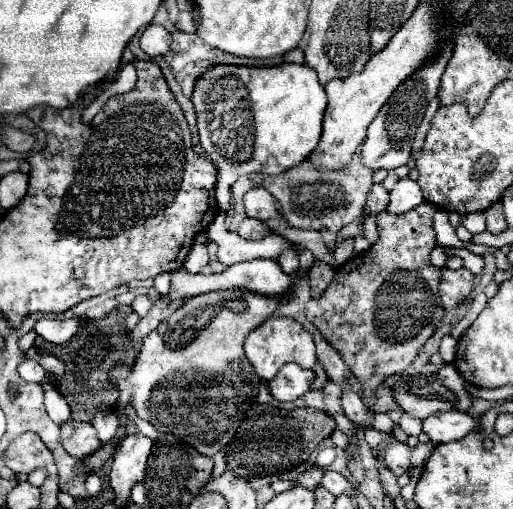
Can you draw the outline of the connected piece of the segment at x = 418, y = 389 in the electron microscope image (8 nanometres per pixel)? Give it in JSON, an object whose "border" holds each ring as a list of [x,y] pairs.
{"border":[[[446,364],[440,368],[440,372],[434,372],[434,374],[402,376],[400,380],[390,384],[390,390],[392,390],[394,400],[398,400],[410,416],[424,420],[436,412],[448,412],[448,410],[468,412],[472,408],[472,396],[464,390],[464,382],[466,380],[460,376],[456,366]]]}

